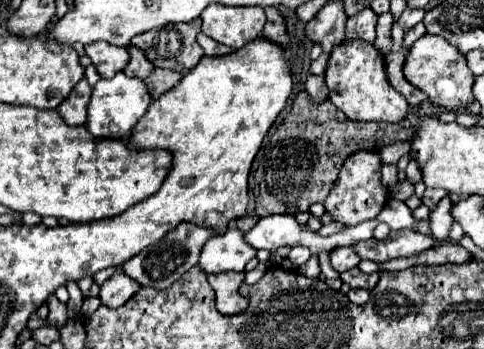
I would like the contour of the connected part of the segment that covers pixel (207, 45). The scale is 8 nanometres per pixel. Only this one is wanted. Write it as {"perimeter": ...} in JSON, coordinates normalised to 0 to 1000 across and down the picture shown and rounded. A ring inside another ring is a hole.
{"perimeter":[[[421,97],[409,103],[409,126],[417,132],[421,160],[463,160],[463,155],[475,155],[479,149],[475,138],[463,138],[459,126],[446,126],[446,115],[438,115],[438,109],[421,103]]]}

